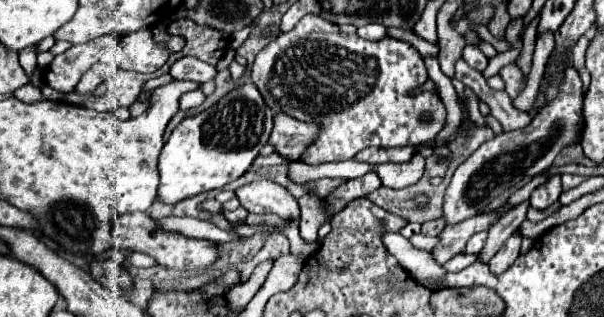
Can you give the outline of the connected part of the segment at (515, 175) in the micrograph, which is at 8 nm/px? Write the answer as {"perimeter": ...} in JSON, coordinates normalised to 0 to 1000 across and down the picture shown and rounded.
{"perimeter":[[[950,205],[934,224],[930,256],[924,262],[921,306],[897,338],[897,350],[881,375],[874,401],[854,413],[834,413],[818,438],[798,451],[768,514],[758,521],[752,558],[738,596],[732,685],[738,710],[755,710],[775,685],[791,678],[811,634],[825,615],[854,590],[861,571],[871,571],[897,539],[904,539],[930,464],[960,451],[967,356],[964,356],[964,249]]]}

